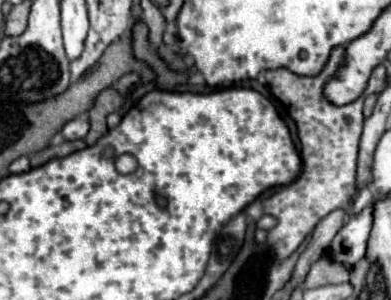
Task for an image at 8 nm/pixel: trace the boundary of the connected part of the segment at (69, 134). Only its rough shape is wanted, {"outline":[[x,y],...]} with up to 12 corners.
{"outline":[[85,117],[71,119],[61,135],[65,141],[83,139],[89,131]]}

